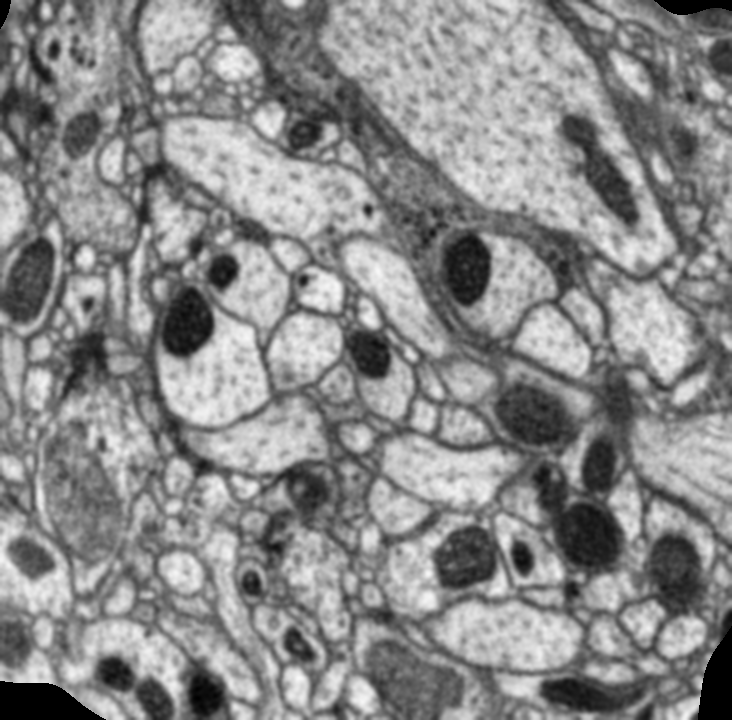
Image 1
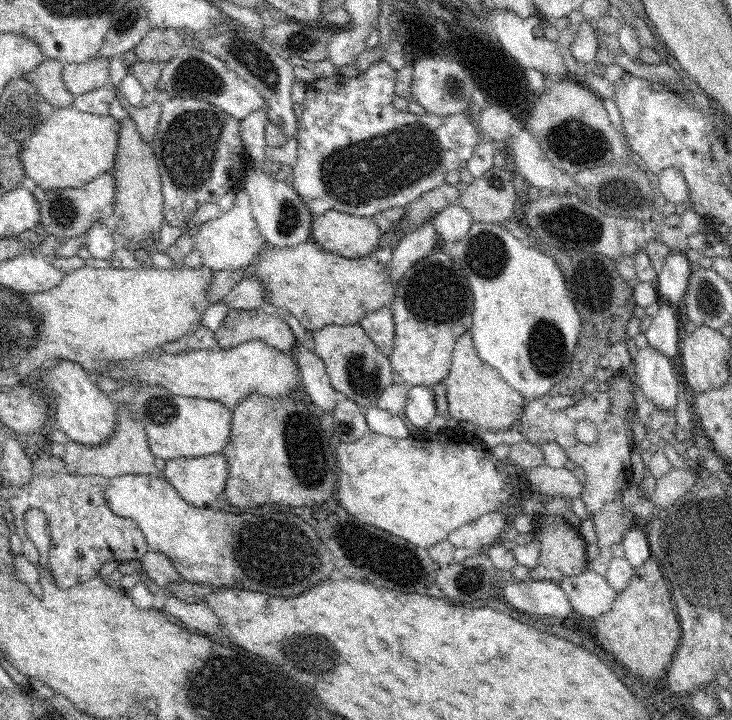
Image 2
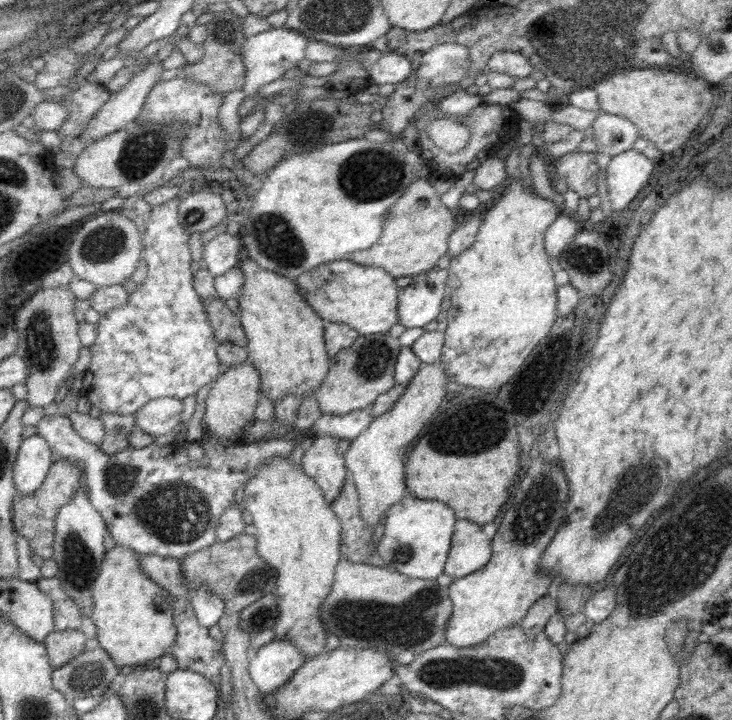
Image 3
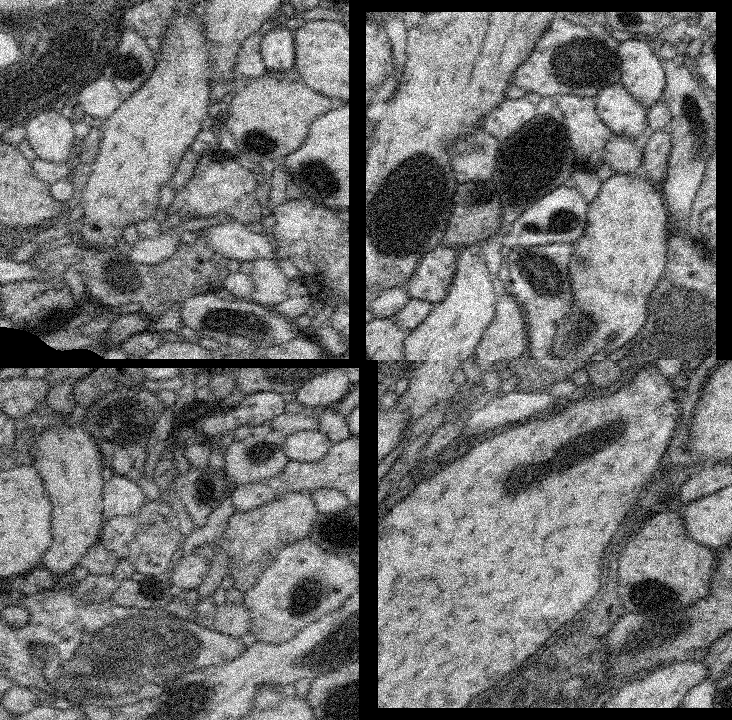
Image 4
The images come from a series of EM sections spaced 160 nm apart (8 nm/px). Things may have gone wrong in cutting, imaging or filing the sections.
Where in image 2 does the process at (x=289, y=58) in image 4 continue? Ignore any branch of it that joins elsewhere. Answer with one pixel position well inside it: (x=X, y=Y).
(x=420, y=407)

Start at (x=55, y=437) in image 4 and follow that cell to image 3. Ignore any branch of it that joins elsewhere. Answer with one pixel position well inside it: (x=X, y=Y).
(x=285, y=343)

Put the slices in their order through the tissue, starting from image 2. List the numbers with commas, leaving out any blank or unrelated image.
2, 3, 1, 4

